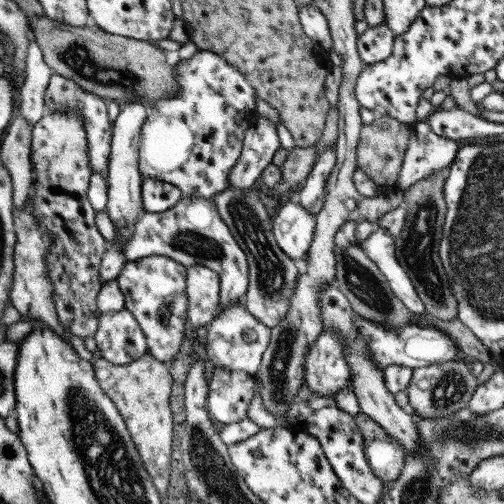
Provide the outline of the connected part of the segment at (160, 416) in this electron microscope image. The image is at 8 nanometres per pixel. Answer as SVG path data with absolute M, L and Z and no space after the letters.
M146 352L142 358L124 366L112 365L108 360L98 358L93 370L104 392L120 410L142 462L154 480L154 486L158 490L166 490L170 478L170 454L174 432L169 403L172 376L168 365L155 360Z

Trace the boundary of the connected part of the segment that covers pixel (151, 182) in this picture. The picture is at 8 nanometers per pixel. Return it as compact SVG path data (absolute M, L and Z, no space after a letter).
M142 178L141 193L143 210L146 212L166 212L176 206L183 197L182 191L168 182L155 178Z

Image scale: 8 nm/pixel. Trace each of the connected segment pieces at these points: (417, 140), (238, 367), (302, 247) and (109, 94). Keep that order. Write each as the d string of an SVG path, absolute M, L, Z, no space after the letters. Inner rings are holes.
M426 121L413 124L403 163L397 174L396 188L407 189L440 169L448 168L458 149L455 140L434 134Z
M244 303L220 310L207 327L207 343L204 346L206 359L210 360L216 369L242 371L252 377L258 373L265 348L271 339L271 329L246 311Z
M291 200L273 218L273 234L280 249L298 265L304 262L316 230L316 214Z
M22 9L22 13L29 18L30 28L43 52L45 63L53 72L72 79L84 90L92 91L106 101L117 102L120 106L128 104L134 99L140 99L148 107L152 106L158 99L173 97L177 93L179 86L177 86L173 75L175 65L168 65L166 55L164 55L166 50L154 43L110 34L101 30L98 26L72 27L63 23L56 23L46 16L32 15L24 9Z

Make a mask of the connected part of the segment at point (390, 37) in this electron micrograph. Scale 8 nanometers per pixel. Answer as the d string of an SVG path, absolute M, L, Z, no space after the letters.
M385 23L369 27L357 38L359 57L365 64L380 63L386 60L393 51L394 33Z

